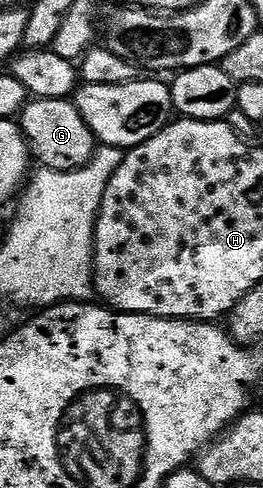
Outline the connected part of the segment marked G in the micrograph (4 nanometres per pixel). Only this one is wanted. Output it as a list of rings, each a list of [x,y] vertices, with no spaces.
[[[31,100],[20,114],[20,128],[26,137],[30,156],[39,166],[63,173],[84,167],[94,158],[96,148],[94,132],[90,130],[88,123],[84,123],[73,100]]]

